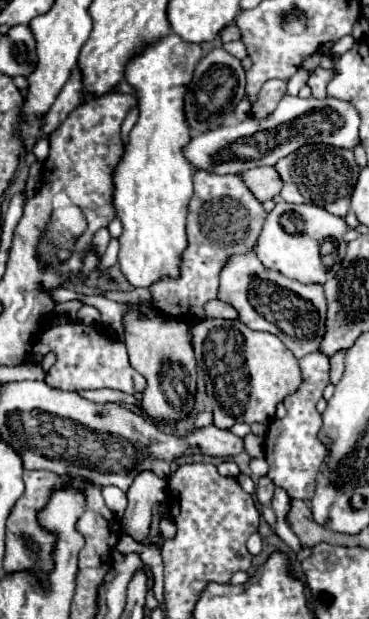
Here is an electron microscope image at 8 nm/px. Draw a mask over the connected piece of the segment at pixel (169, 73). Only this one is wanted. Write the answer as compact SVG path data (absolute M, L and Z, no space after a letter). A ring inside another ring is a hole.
M176 33L166 35L154 45L148 45L140 55L136 55L128 67L124 79L134 87L138 97L138 121L132 127L128 135L128 143L124 147L124 155L120 157L120 163L116 165L116 171L112 171L112 183L114 183L114 207L116 215L122 221L122 235L120 235L120 253L118 253L118 265L126 279L134 287L148 287L160 277L178 277L180 269L180 253L186 247L186 213L188 213L188 201L194 191L192 175L194 167L184 159L184 147L188 145L190 127L184 119L184 91L188 91L190 81L180 81L180 73L192 73L196 63L202 59L202 45L186 45L188 53L180 61L184 67L172 61L172 49L182 43Z

